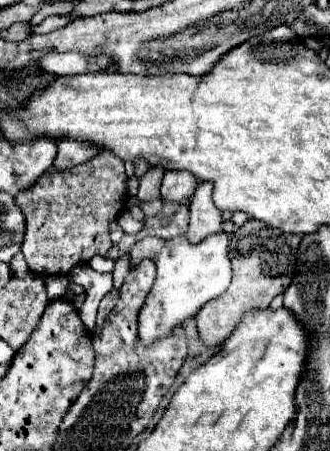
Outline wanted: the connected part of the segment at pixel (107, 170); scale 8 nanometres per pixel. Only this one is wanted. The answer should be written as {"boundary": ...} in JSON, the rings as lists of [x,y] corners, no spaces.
{"boundary":[[[103,151],[97,157],[65,171],[49,167],[33,187],[17,195],[17,205],[27,219],[23,255],[33,273],[67,275],[75,265],[87,263],[95,255],[107,255],[111,249],[109,225],[123,211],[127,195],[127,175],[123,161]]]}

